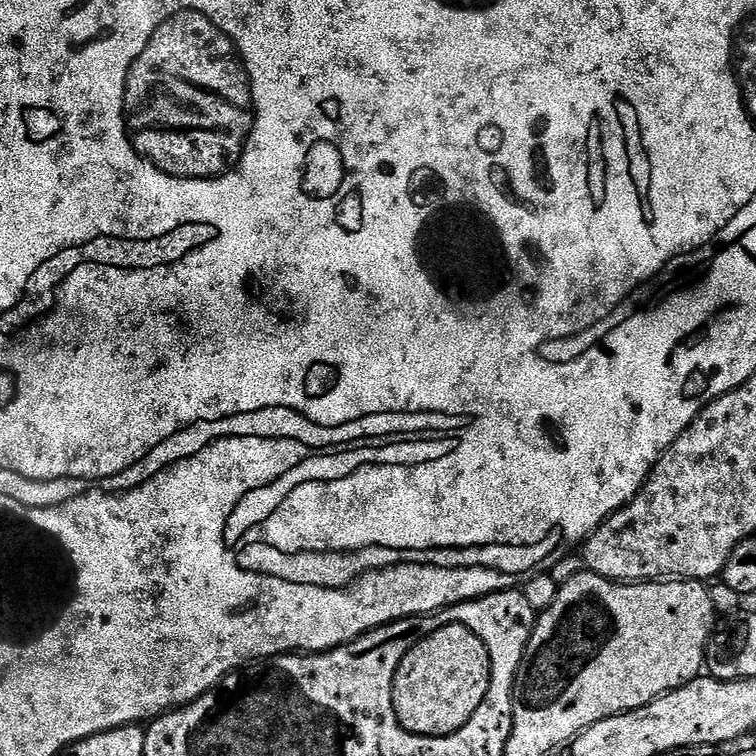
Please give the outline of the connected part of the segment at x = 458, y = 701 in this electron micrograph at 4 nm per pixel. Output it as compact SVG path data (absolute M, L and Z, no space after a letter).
M466 626L436 628L408 651L394 674L392 701L400 725L415 736L453 736L482 706L490 686L490 654Z

